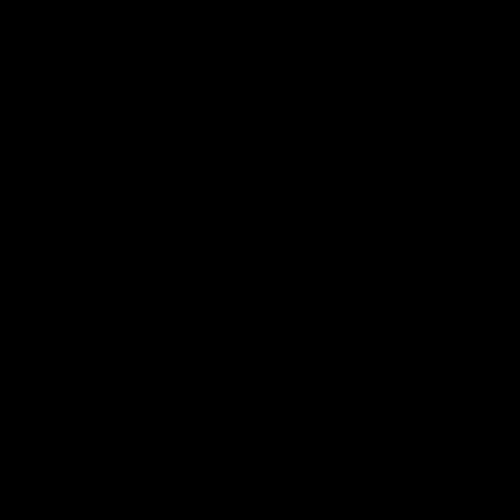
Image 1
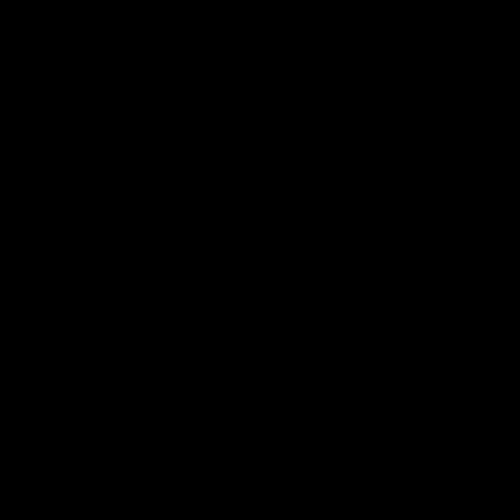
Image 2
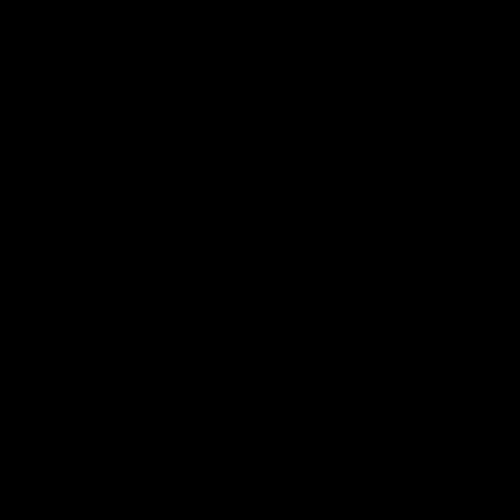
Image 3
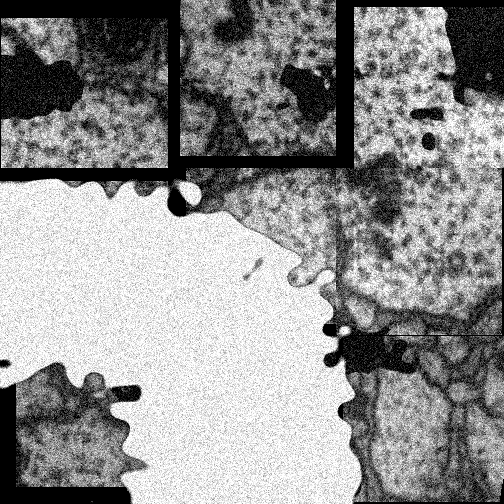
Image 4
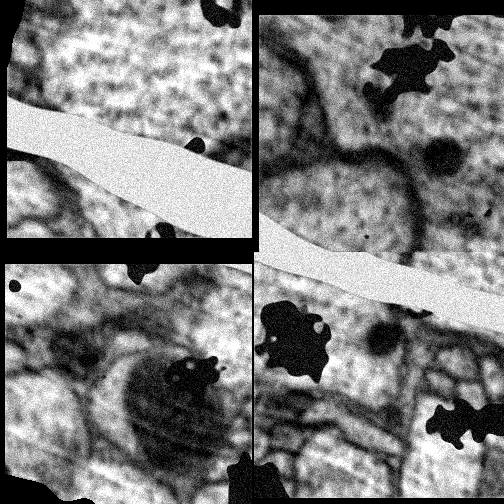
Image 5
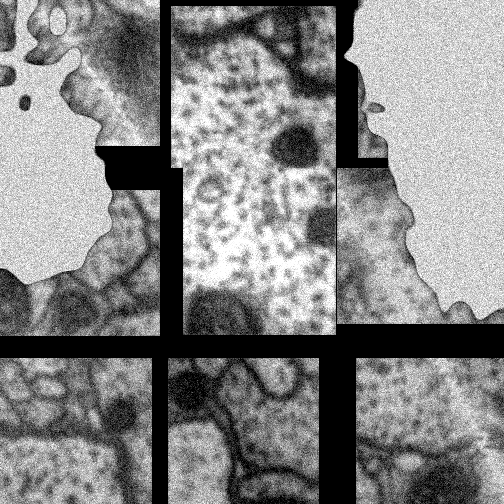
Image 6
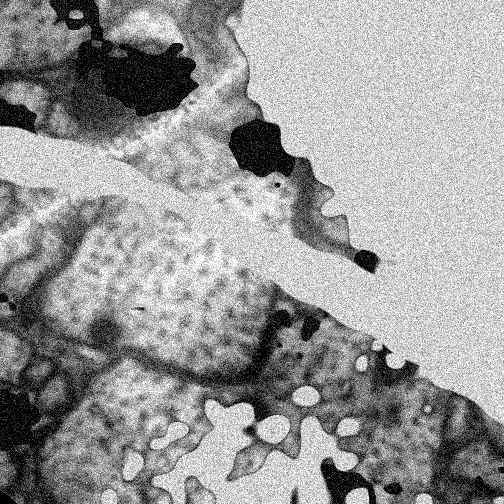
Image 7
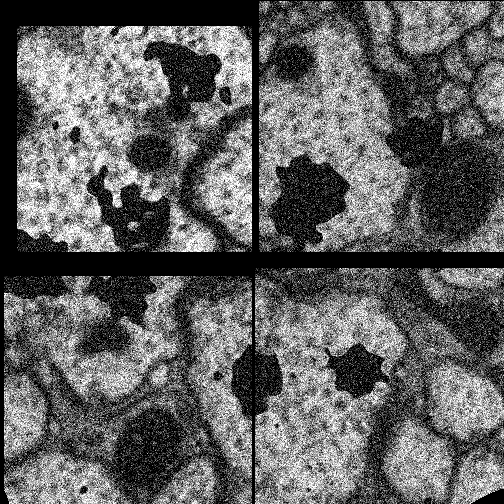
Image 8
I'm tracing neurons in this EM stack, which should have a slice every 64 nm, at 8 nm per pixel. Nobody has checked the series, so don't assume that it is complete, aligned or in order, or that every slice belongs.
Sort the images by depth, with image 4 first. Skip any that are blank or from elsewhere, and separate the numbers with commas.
4, 8, 5, 6, 7

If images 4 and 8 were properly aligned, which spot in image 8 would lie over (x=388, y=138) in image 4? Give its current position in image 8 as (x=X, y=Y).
(x=119, y=168)

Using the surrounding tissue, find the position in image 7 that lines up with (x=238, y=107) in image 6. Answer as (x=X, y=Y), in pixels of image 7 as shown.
(x=333, y=375)

